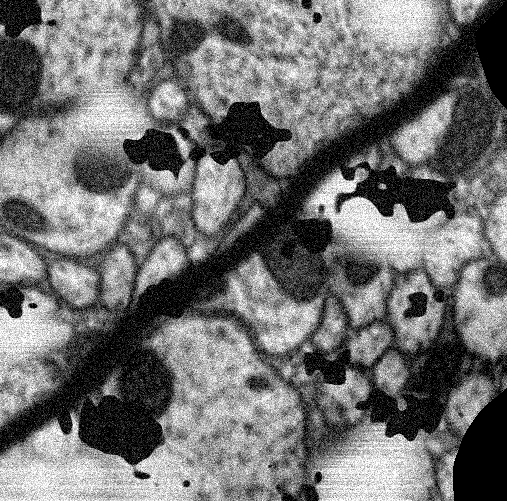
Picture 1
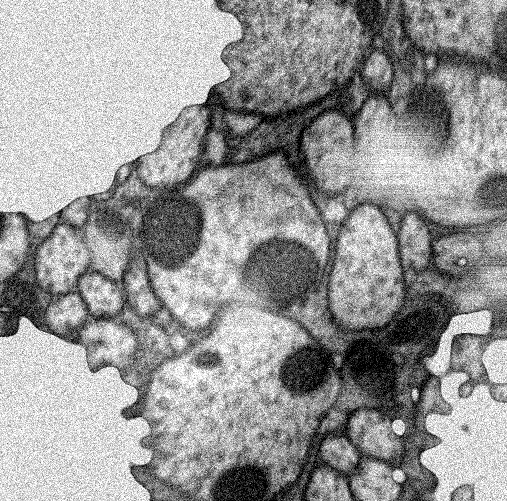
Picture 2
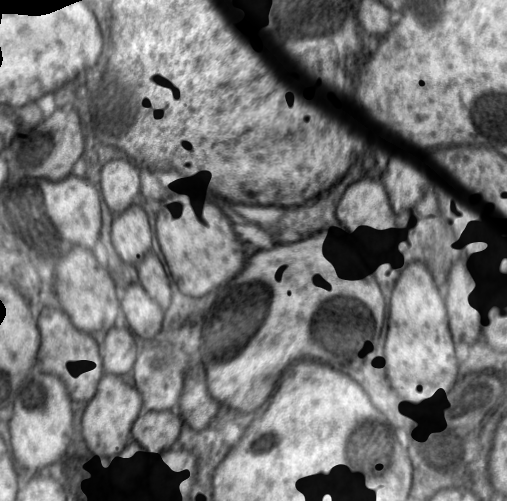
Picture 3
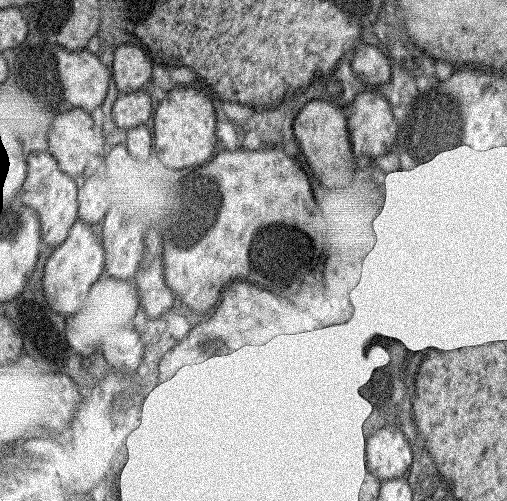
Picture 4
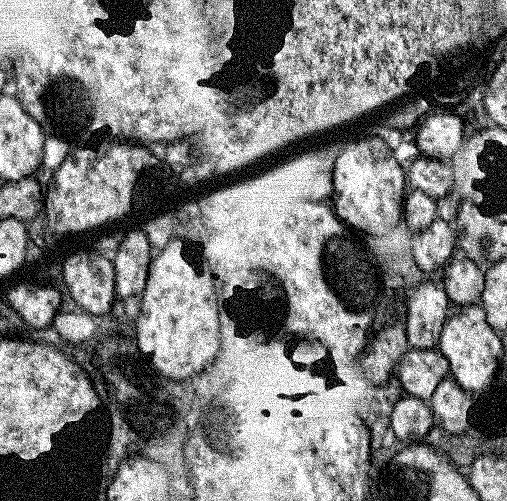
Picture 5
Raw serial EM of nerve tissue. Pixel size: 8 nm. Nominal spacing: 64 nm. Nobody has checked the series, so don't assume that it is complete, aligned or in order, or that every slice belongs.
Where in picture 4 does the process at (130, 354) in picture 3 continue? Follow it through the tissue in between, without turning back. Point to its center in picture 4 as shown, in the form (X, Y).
(94, 198)

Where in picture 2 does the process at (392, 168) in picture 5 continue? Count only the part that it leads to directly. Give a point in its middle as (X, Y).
(167, 148)

